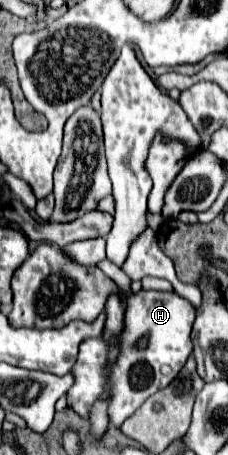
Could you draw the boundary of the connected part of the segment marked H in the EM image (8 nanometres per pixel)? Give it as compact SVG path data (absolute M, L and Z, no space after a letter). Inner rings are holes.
M103 259L99 267L119 285L119 291L127 297L125 329L121 335L121 353L119 353L119 361L111 367L111 375L109 375L109 381L111 381L109 423L119 427L127 417L131 417L143 405L147 397L151 397L159 389L165 389L185 365L193 349L189 333L195 319L195 309L187 299L179 297L177 293L147 291L147 289L133 293L131 279L127 277L127 273L107 259ZM143 337L147 337L147 347L139 349L137 343Z

